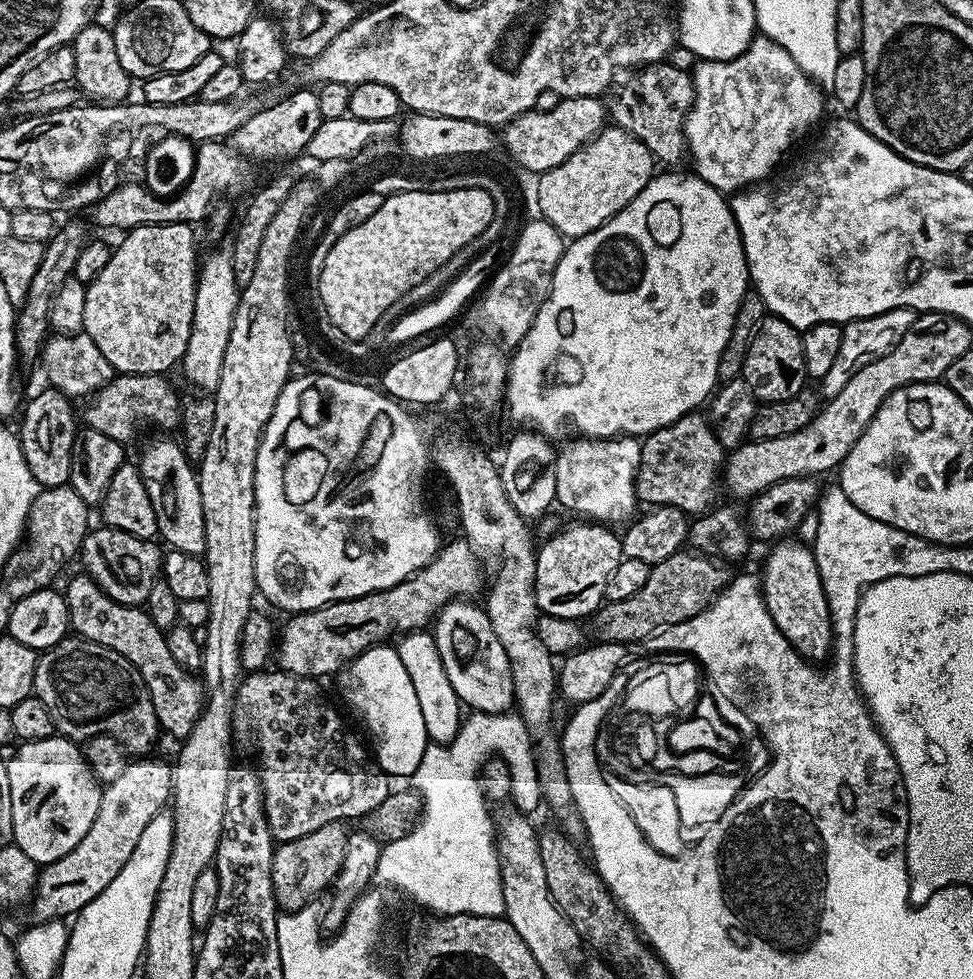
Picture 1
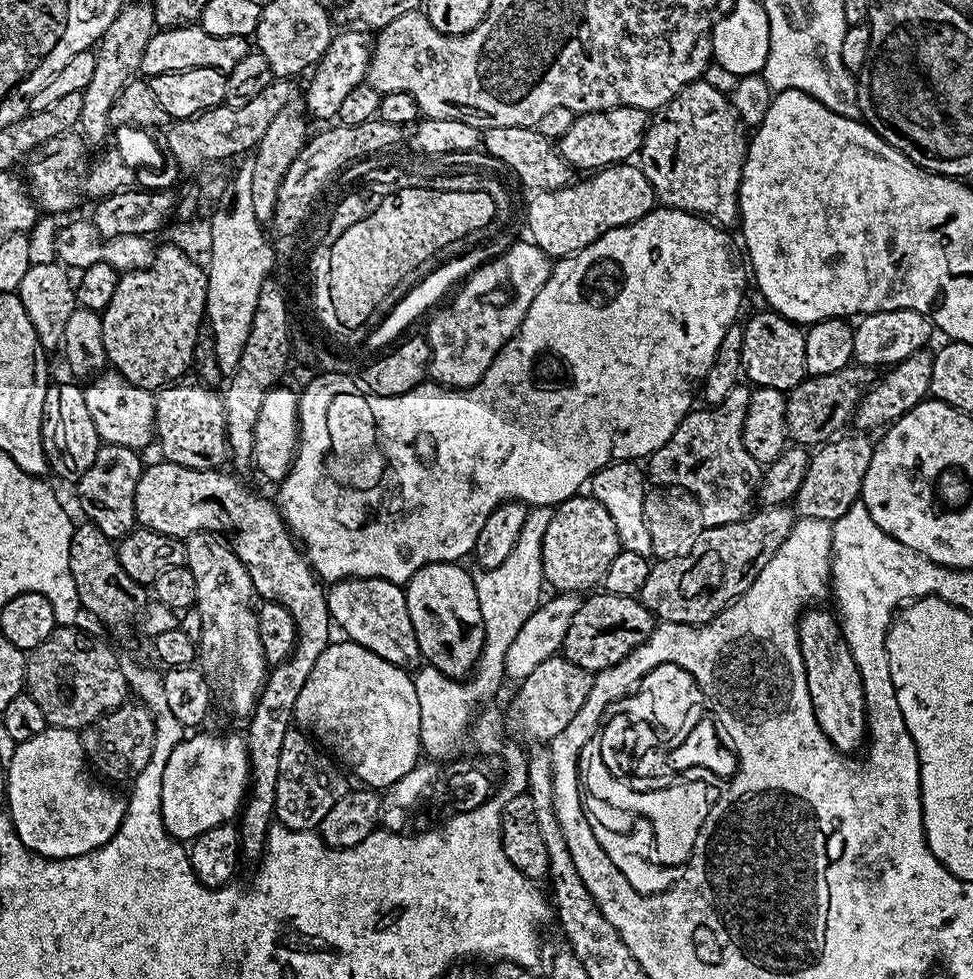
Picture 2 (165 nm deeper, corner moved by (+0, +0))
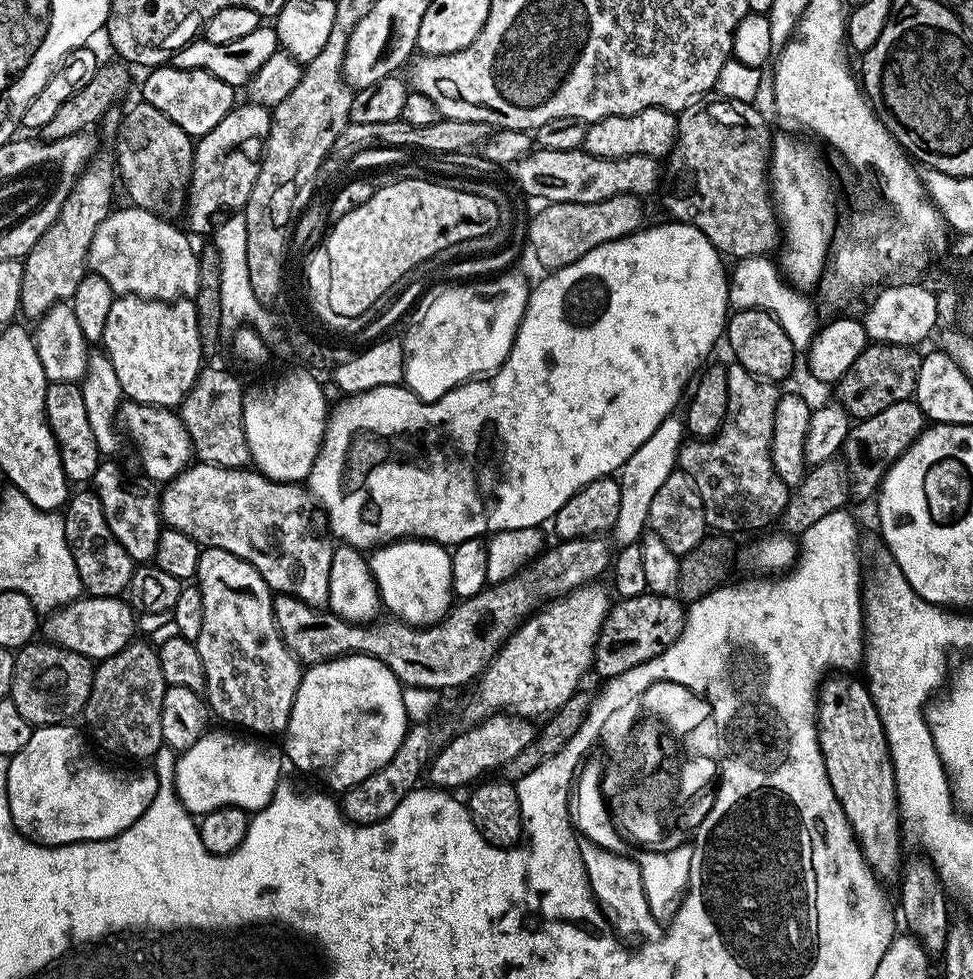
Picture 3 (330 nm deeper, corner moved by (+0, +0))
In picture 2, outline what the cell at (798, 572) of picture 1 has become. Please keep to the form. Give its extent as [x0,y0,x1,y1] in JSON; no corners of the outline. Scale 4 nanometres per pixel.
[796,606,866,754]

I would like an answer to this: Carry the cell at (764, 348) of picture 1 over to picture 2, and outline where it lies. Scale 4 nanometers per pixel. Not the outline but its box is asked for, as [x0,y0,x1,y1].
[742,311,806,394]

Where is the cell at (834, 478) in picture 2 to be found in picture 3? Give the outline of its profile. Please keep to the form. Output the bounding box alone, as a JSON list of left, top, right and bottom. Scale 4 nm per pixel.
[842,400,926,501]

